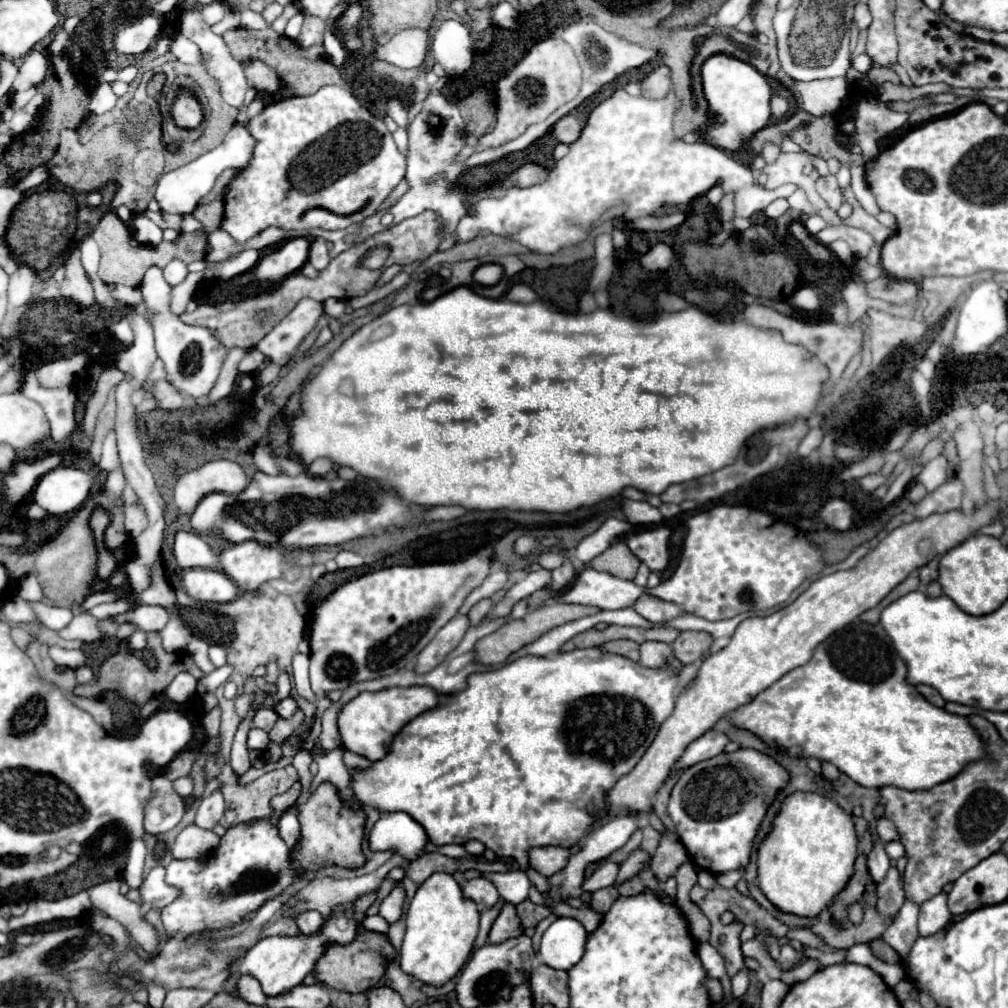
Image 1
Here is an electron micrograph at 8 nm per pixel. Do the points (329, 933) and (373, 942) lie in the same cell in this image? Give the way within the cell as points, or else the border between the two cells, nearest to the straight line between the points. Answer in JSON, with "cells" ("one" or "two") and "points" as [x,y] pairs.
{"cells":"two","points":[[313,973],[316,962],[324,956],[328,946],[334,944],[345,946],[350,944],[356,938],[357,929],[360,925]]}

